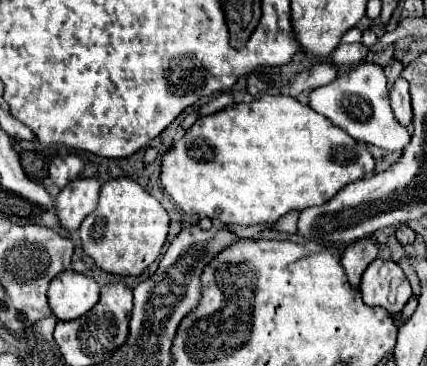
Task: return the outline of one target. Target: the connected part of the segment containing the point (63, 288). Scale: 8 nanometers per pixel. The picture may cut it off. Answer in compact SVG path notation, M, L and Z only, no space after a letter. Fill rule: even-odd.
M64 270L50 282L48 302L58 320L76 320L94 308L100 296L96 280L76 272Z

